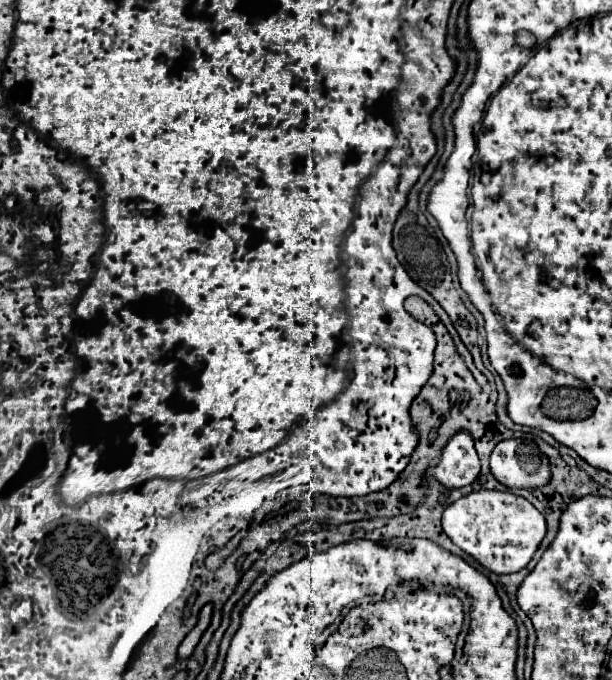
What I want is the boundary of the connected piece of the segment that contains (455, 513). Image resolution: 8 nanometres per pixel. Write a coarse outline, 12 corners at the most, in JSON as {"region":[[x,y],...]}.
{"region":[[481,489],[443,531],[485,569],[521,571],[545,537],[525,497]]}

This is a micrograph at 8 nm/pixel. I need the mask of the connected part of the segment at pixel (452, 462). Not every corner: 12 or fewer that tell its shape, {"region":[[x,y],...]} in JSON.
{"region":[[469,433],[449,439],[429,469],[441,485],[457,489],[477,479],[481,465]]}

